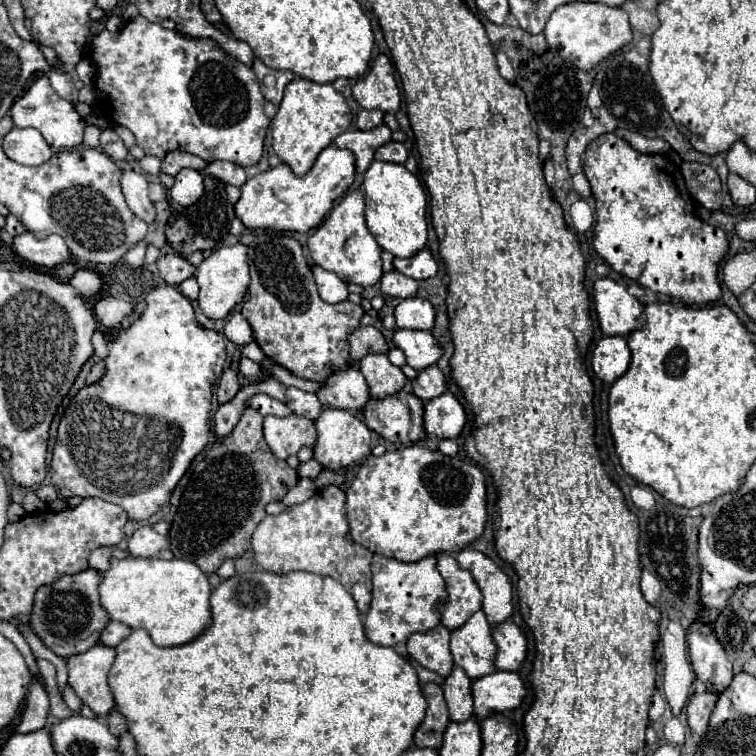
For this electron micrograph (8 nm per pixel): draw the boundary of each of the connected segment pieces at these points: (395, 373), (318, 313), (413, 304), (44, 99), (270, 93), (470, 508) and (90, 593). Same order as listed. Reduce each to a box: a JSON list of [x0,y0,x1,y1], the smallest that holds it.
[[360,354,406,398],[242,234,362,382],[396,298,434,330],[10,76,86,150],[252,60,296,106],[346,446,486,562],[30,570,110,658]]

